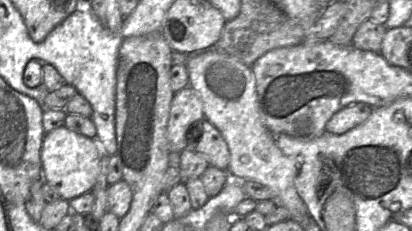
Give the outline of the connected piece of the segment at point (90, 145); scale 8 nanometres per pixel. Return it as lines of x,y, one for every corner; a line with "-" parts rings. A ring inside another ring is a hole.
65,126
46,133
42,142
41,163
43,180
65,200
72,200
93,190
100,172
96,141

